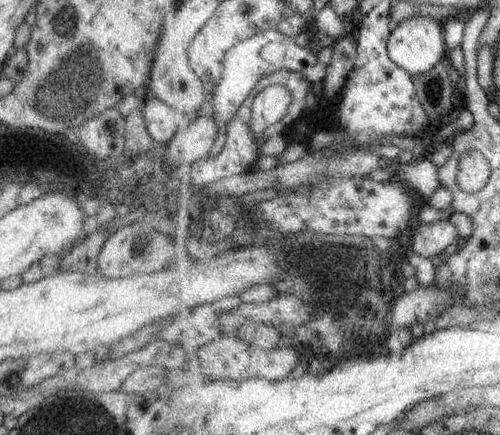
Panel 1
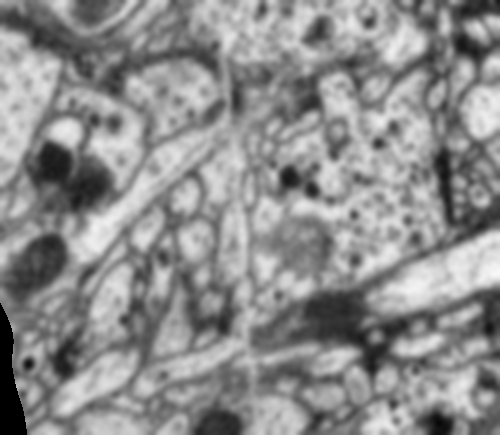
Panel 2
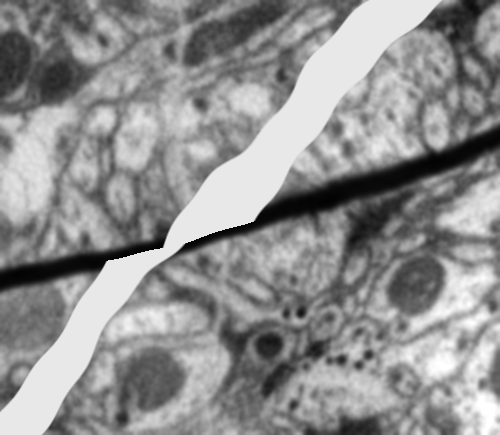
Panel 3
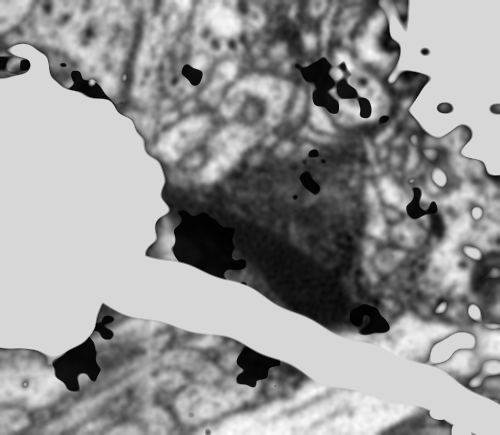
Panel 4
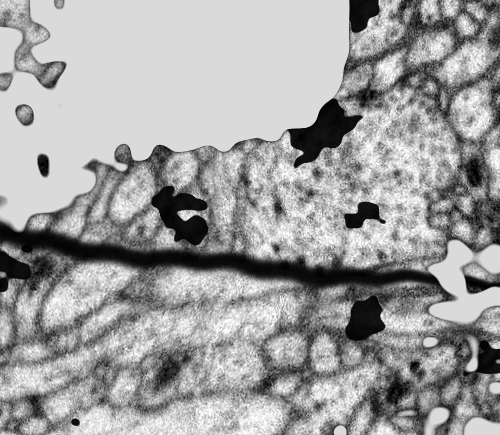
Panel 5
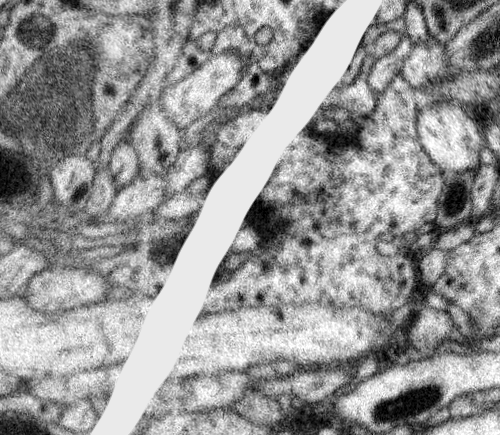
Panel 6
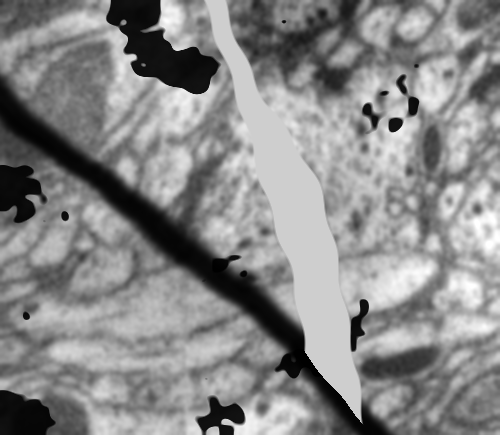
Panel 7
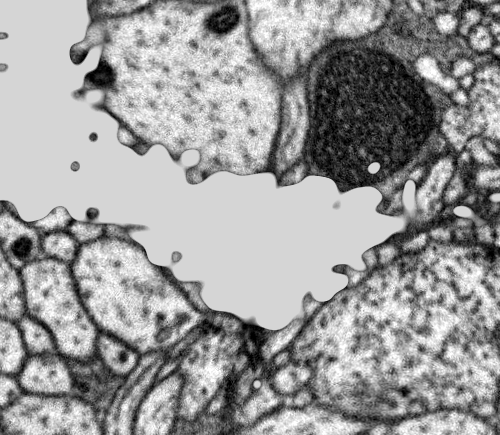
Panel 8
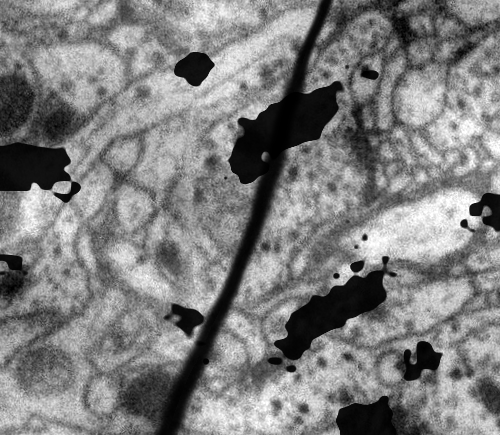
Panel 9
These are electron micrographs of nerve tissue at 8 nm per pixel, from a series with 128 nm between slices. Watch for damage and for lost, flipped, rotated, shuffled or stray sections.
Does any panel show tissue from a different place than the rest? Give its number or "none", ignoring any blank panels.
8

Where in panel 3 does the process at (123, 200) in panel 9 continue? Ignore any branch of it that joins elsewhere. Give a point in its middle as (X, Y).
(120, 196)

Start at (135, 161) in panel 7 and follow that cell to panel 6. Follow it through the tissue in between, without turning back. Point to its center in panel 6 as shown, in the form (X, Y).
(123, 164)

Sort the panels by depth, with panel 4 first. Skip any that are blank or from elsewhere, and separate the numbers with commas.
4, 1, 6, 7, 5, 2, 9, 3

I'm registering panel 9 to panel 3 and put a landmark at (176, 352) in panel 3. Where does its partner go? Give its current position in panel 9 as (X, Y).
(164, 377)

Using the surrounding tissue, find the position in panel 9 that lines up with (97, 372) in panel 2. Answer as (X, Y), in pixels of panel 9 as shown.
(38, 317)

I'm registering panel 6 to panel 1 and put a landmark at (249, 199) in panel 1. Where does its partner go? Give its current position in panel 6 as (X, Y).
(249, 261)

